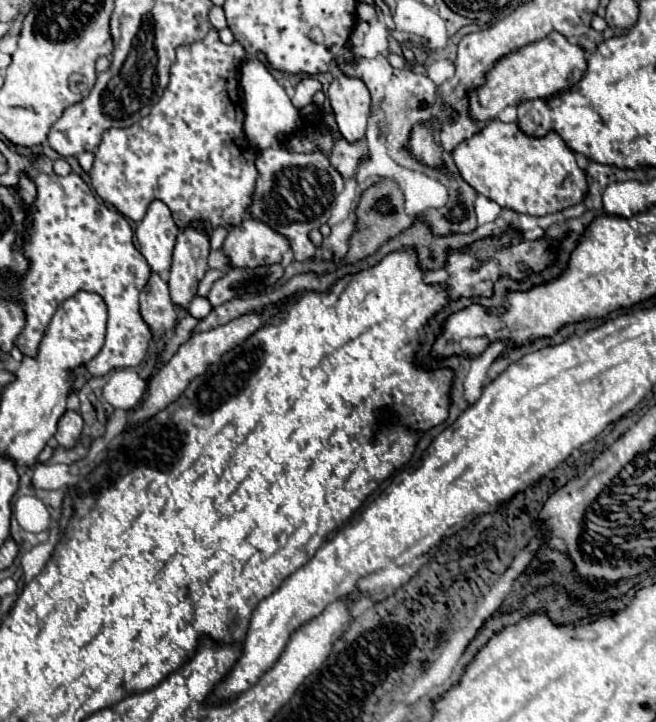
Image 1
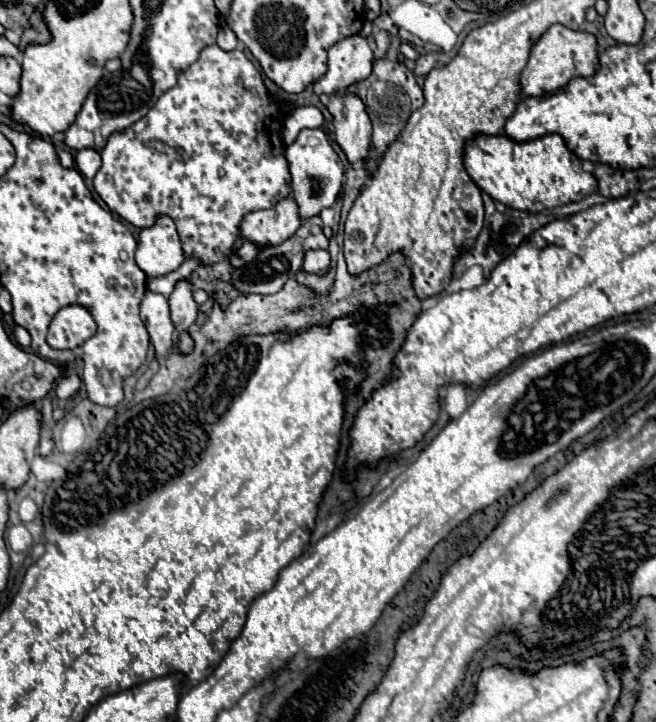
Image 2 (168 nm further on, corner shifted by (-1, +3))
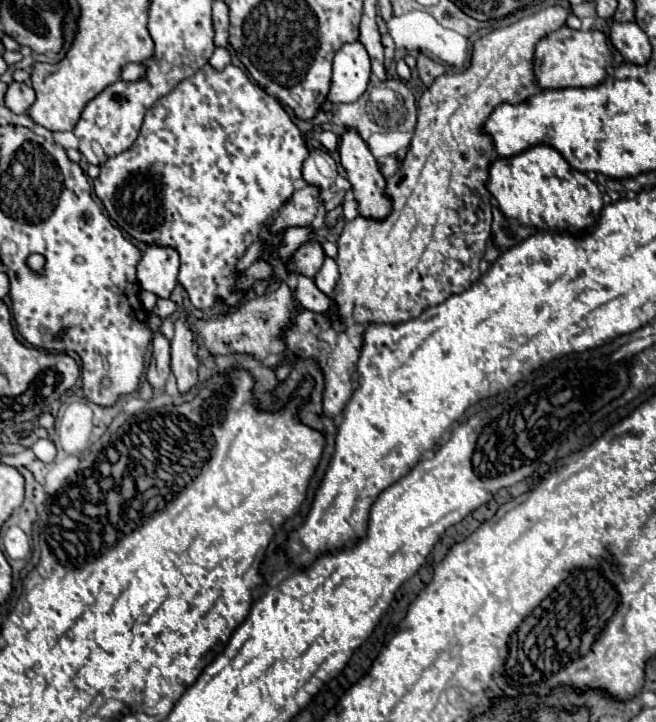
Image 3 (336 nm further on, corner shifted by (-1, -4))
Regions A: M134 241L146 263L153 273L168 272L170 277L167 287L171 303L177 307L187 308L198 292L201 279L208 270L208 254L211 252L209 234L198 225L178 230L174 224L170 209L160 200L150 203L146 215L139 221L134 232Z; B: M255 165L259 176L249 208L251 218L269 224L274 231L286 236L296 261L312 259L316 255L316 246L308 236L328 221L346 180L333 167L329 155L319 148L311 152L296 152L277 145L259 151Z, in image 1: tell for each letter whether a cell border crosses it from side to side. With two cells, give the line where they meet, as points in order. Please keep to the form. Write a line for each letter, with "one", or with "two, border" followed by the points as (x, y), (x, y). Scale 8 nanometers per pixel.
A: two, border (179, 230), (173, 246), (172, 260), (168, 272)
B: one

